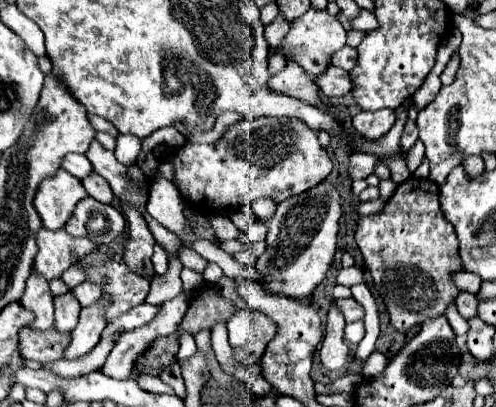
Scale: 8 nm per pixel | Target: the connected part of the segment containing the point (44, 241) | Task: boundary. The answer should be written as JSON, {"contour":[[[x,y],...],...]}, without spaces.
{"contour":[[[42,228],[36,236],[36,242],[40,250],[34,260],[34,270],[40,272],[46,280],[60,278],[74,262],[96,250],[96,244],[88,238],[72,238],[66,236],[64,230],[52,232]]]}

